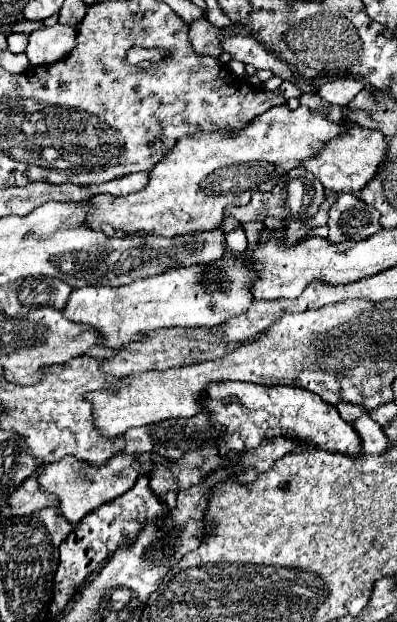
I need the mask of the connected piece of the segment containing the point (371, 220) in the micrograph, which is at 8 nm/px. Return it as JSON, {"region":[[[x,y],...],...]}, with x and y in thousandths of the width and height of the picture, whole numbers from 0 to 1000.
{"region":[[[854,310],[829,336],[824,387],[909,387],[960,368],[955,342],[884,310]]]}

